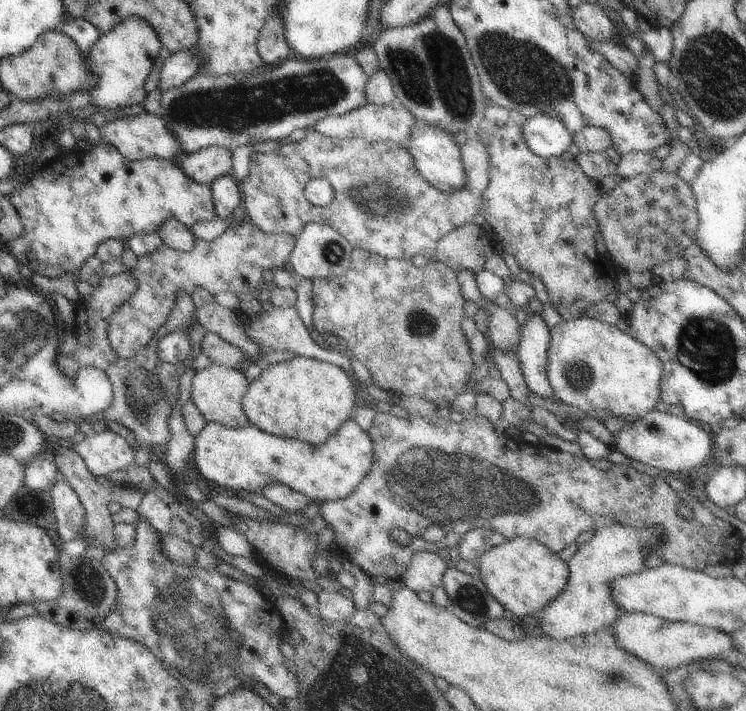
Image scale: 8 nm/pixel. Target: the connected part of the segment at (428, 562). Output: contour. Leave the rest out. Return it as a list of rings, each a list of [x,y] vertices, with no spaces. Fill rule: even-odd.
[[[417,551],[398,584],[410,588],[416,594],[420,591],[432,591],[443,583],[443,575],[447,570],[446,561],[438,553]]]

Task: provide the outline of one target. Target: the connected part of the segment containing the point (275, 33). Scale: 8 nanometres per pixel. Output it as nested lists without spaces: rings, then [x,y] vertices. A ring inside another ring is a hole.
[[[278,2],[257,39],[257,52],[263,65],[273,66],[287,60],[291,56],[290,50],[285,42],[283,21],[279,18]]]

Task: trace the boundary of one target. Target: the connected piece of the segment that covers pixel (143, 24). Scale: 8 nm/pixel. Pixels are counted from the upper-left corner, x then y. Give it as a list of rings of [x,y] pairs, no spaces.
[[[129,17],[113,30],[100,34],[98,41],[90,48],[88,60],[92,62],[91,72],[97,77],[96,87],[91,91],[91,103],[106,109],[126,109],[143,103],[147,97],[144,90],[145,82],[153,70],[156,58],[159,56],[163,45],[156,32],[147,21],[139,17]]]

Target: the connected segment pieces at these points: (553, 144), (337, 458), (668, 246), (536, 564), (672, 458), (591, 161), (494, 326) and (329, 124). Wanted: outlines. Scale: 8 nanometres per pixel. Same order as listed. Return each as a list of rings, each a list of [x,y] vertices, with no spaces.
[[[543,113],[523,124],[523,134],[527,146],[541,158],[560,157],[573,142],[573,134],[561,121]]]
[[[353,419],[344,422],[322,445],[274,437],[251,425],[234,429],[210,422],[195,437],[191,459],[202,476],[220,488],[262,493],[270,484],[284,484],[304,494],[313,502],[313,507],[350,496],[371,472],[373,461],[373,440]]]
[[[664,170],[624,180],[596,202],[594,213],[599,225],[599,237],[606,245],[608,255],[617,267],[621,267],[628,274],[652,271],[657,265],[680,257],[695,242],[699,223],[697,201],[690,182],[683,182],[677,174],[669,174]]]
[[[517,537],[484,552],[477,561],[479,578],[489,594],[513,616],[538,615],[567,586],[568,564],[548,546],[531,537]]]
[[[649,411],[641,419],[614,433],[612,449],[624,454],[634,465],[661,474],[684,473],[711,461],[714,440],[712,430],[686,417],[656,411]]]
[[[608,146],[604,151],[581,152],[576,157],[577,164],[582,171],[595,180],[604,179],[617,170],[621,155],[613,148]]]
[[[496,303],[484,304],[491,314],[489,323],[489,338],[491,348],[511,352],[517,349],[520,341],[521,328],[516,321],[512,308],[503,310]]]
[[[361,105],[344,115],[329,115],[315,125],[315,130],[329,138],[362,138],[370,143],[392,140],[395,144],[406,146],[407,139],[418,122],[403,105],[393,108],[388,105]]]

